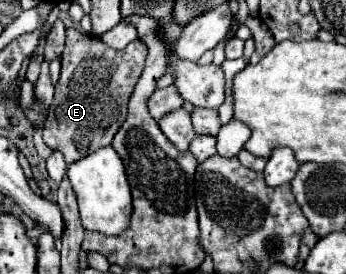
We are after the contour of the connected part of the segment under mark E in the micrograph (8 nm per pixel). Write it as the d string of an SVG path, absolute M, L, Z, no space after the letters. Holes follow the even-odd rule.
M67 28L61 78L55 84L55 98L43 126L45 144L51 150L59 150L67 166L113 142L113 136L127 118L127 102L143 72L145 56L147 46L141 40L133 40L127 48L115 50L105 46L99 36ZM73 88L83 90L77 92Z

